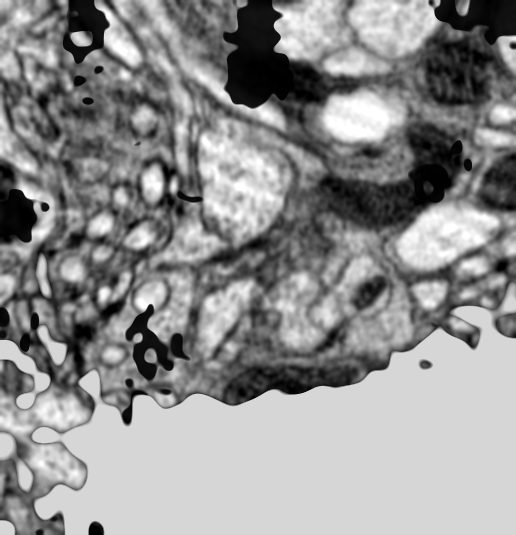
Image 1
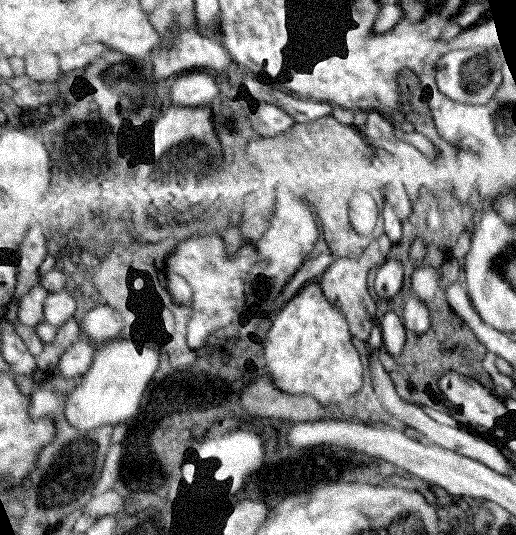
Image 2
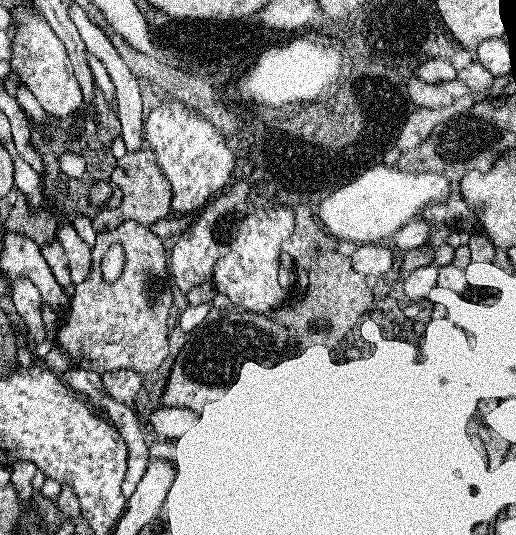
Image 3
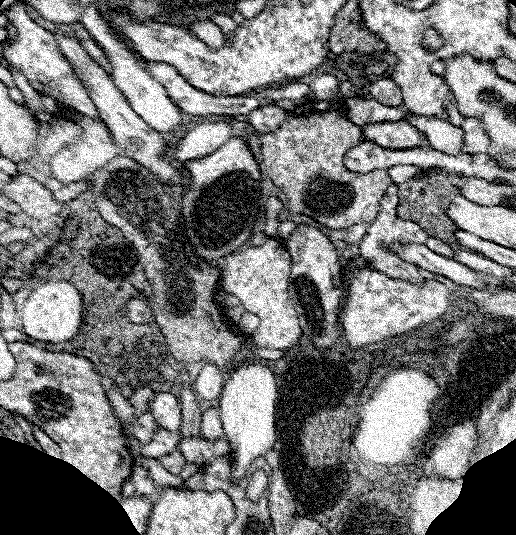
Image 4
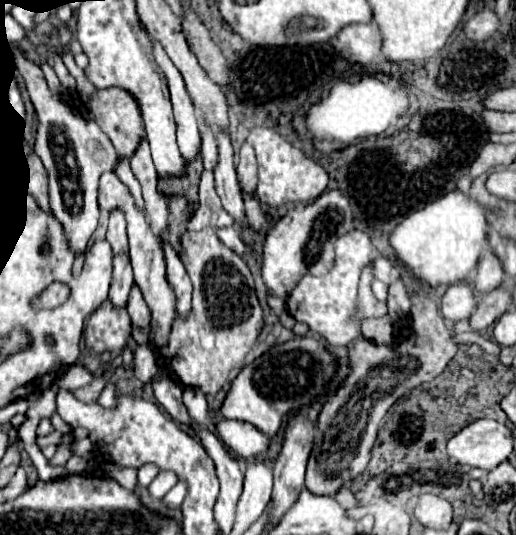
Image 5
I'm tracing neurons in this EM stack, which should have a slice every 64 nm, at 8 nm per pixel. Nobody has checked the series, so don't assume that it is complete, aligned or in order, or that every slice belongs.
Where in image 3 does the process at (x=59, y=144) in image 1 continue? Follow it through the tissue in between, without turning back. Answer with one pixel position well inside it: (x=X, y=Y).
(x=13, y=79)

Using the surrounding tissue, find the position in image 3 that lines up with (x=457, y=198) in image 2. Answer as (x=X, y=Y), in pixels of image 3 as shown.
(x=8, y=234)

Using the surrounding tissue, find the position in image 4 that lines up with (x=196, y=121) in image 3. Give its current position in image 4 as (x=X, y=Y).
(x=415, y=323)

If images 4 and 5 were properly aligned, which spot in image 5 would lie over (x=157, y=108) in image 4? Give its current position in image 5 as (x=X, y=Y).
(x=252, y=495)

